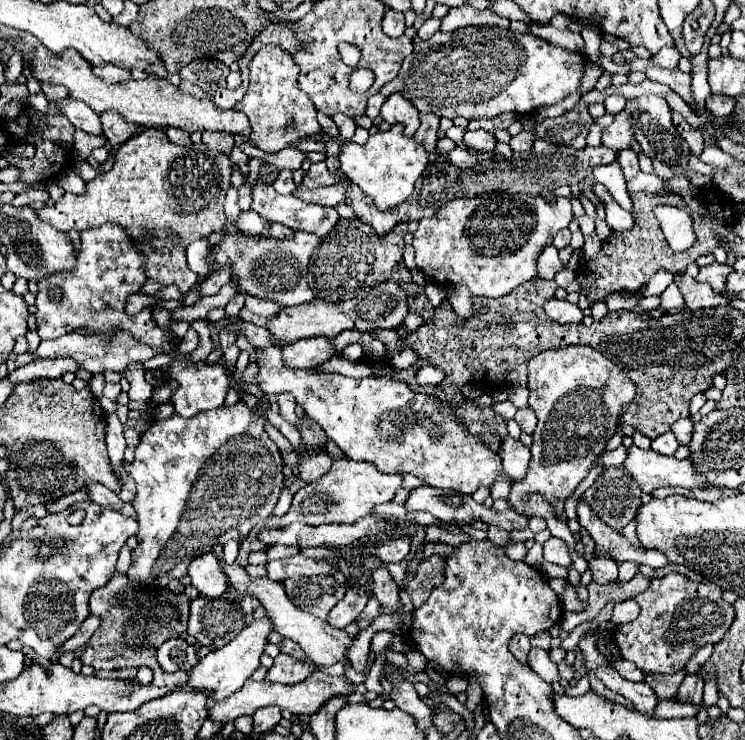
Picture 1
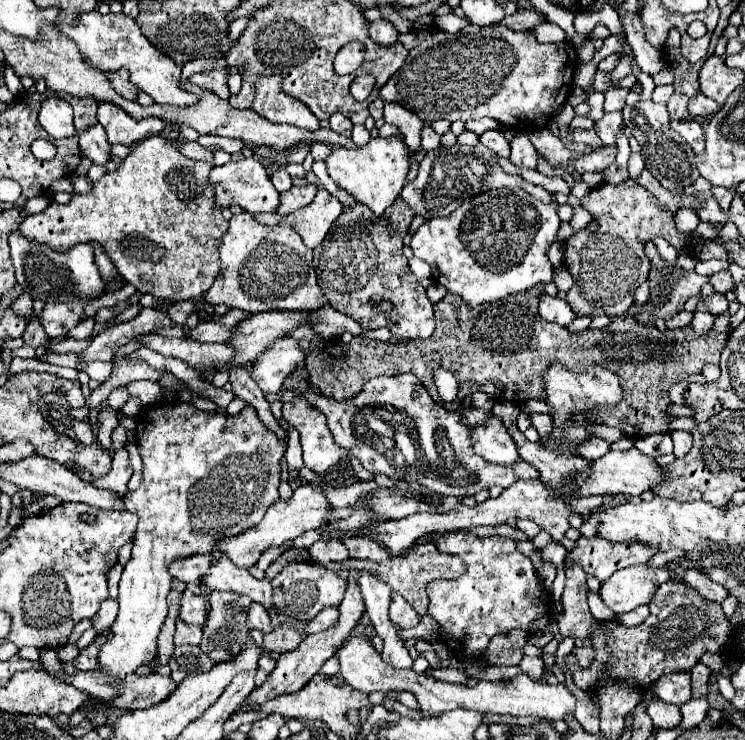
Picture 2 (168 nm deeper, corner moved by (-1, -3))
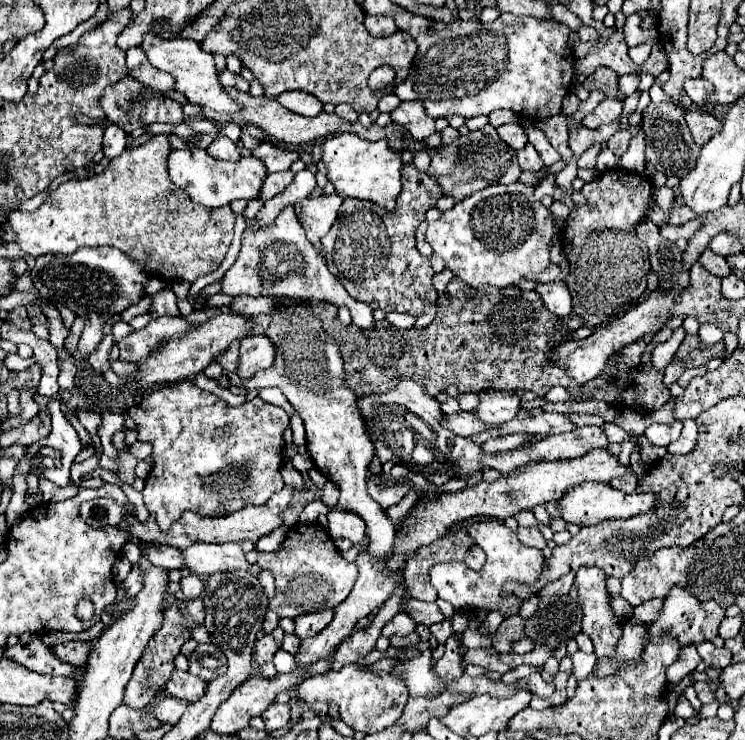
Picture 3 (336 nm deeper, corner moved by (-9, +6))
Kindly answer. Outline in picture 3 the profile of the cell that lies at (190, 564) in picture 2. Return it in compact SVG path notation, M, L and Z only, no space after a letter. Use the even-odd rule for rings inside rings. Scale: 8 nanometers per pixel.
M156 545L148 551L148 559L158 565L158 567L166 567L168 571L172 569L184 569L184 559L182 559L182 551L170 547L170 545Z

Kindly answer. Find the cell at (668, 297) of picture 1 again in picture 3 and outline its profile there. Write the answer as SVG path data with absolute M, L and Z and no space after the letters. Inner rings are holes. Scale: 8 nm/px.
M702 323L698 335L700 335L702 341L706 341L706 345L714 345L714 343L722 341L724 331L718 325L714 325L714 323Z

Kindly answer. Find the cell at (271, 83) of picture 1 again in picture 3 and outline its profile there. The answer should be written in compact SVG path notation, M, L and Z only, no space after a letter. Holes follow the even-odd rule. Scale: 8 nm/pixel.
M290 91L278 97L280 105L284 105L288 111L304 115L304 117L316 117L322 113L322 103L314 99L314 95L308 95L304 91Z

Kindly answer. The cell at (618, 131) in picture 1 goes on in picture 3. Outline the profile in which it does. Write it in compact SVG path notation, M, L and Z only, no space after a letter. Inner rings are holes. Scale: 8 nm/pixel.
M604 99L590 115L586 115L582 119L582 125L586 125L588 129L596 129L604 123L614 123L620 117L622 107L624 107L624 103L618 99Z

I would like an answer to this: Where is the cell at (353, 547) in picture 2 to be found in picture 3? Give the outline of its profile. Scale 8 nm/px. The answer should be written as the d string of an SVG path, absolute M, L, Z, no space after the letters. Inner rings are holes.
M332 509L328 513L328 533L334 539L344 537L344 539L350 539L352 543L360 545L366 539L366 525L364 525L364 519L360 519L360 515L356 515L356 513Z

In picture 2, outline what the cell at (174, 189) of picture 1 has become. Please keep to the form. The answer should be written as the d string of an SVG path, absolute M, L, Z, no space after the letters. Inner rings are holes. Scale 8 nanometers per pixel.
M150 136L146 140L140 140L138 144L132 146L132 152L130 156L116 168L116 172L106 172L98 182L94 182L92 190L88 194L74 194L72 200L68 204L58 204L58 202L50 202L48 208L44 208L40 214L30 214L22 220L22 224L18 226L18 232L20 236L24 236L26 240L34 240L38 244L44 244L56 252L66 252L70 250L72 246L80 244L80 242L96 242L102 246L104 254L112 260L112 264L116 266L116 270L120 272L120 276L134 284L138 292L142 294L152 294L156 298L170 298L170 300L194 300L194 298L200 298L214 282L216 274L220 274L220 254L218 254L218 248L220 248L220 242L228 230L228 222L224 220L220 208L216 208L216 204L212 204L212 184L208 184L208 172L212 170L214 164L204 164L204 162L198 162L198 160L190 160L186 156L182 156L174 144L162 136Z

